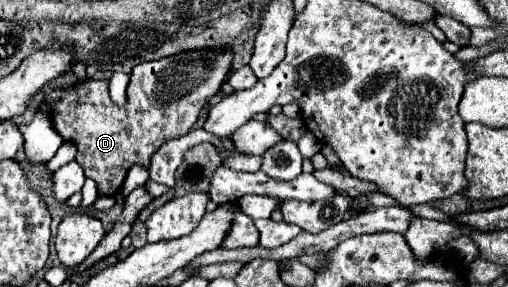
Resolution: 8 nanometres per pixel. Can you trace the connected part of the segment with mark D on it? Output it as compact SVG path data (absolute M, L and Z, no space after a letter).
M192 51L176 57L164 57L136 65L130 73L126 89L126 103L120 107L108 95L106 79L84 79L76 87L52 89L38 109L50 109L54 131L66 141L76 145L76 161L86 177L94 179L100 197L112 197L120 191L122 181L132 165L148 169L150 157L170 139L186 135L200 109L218 91L230 71L232 53L228 51Z

